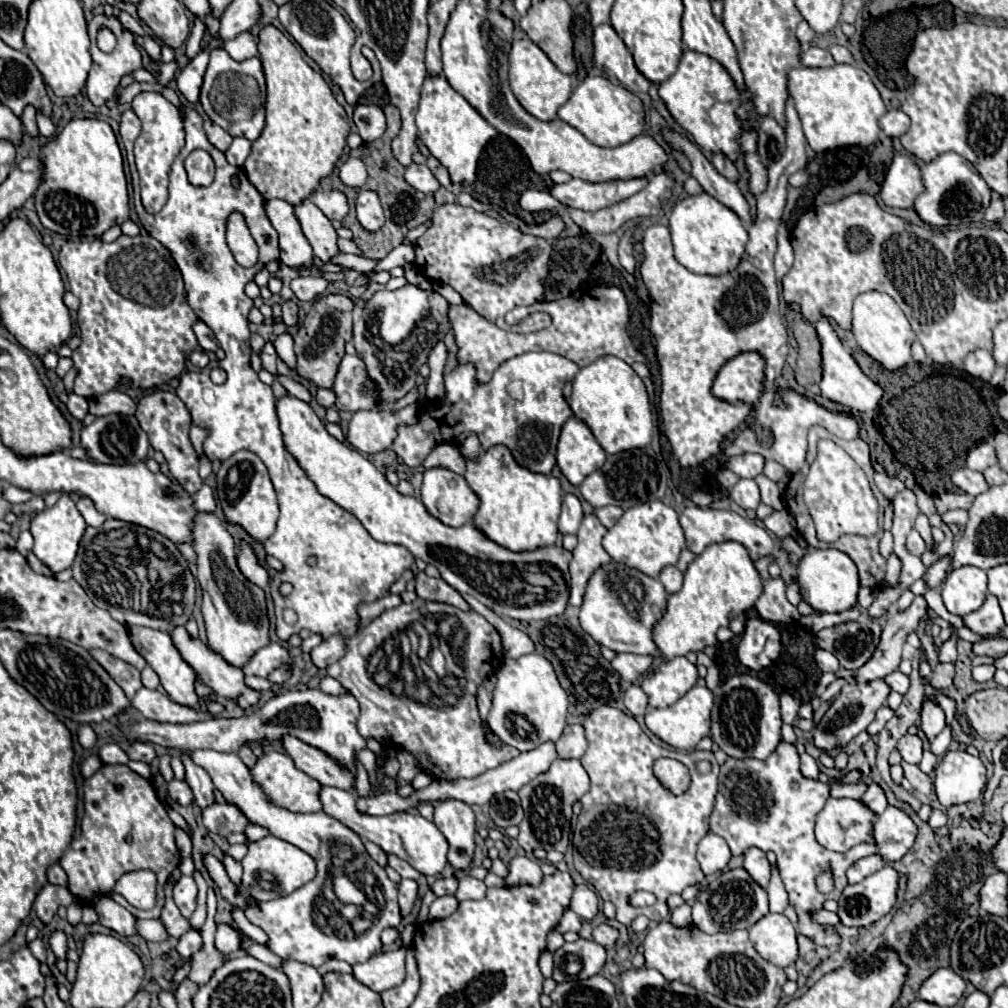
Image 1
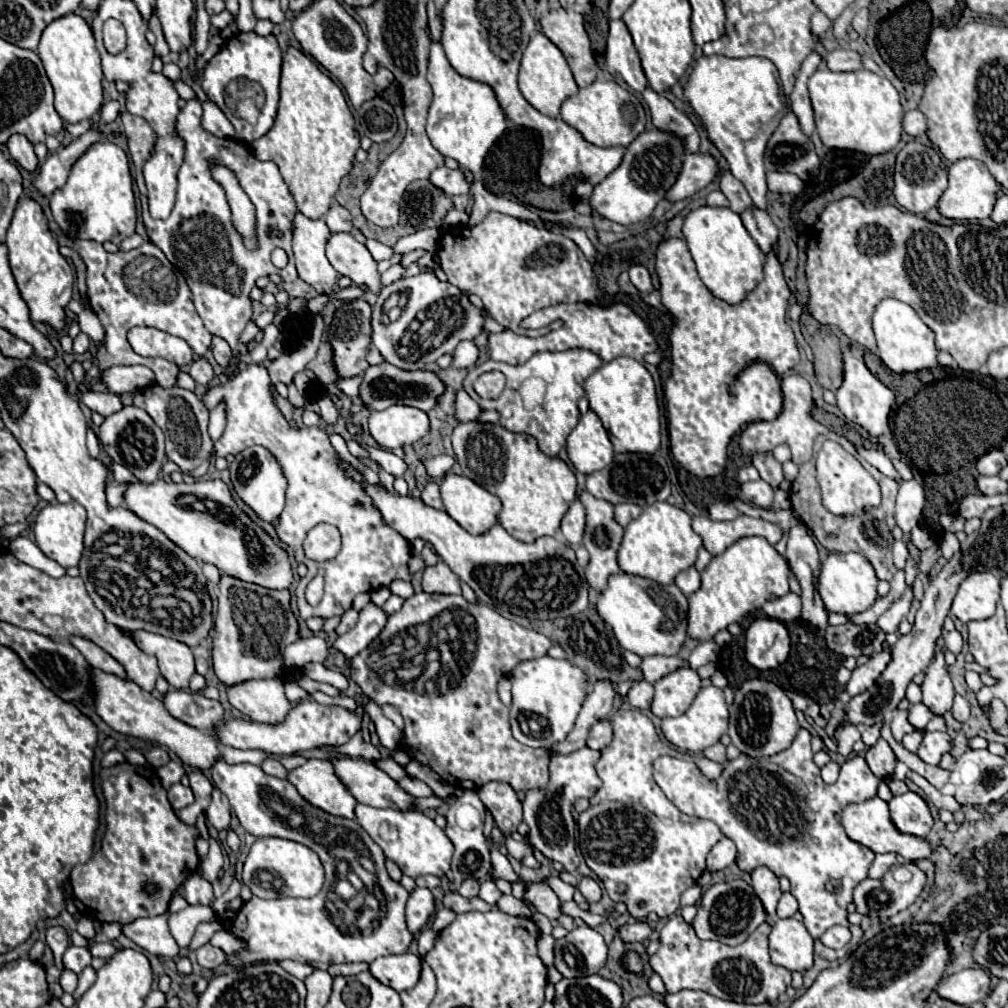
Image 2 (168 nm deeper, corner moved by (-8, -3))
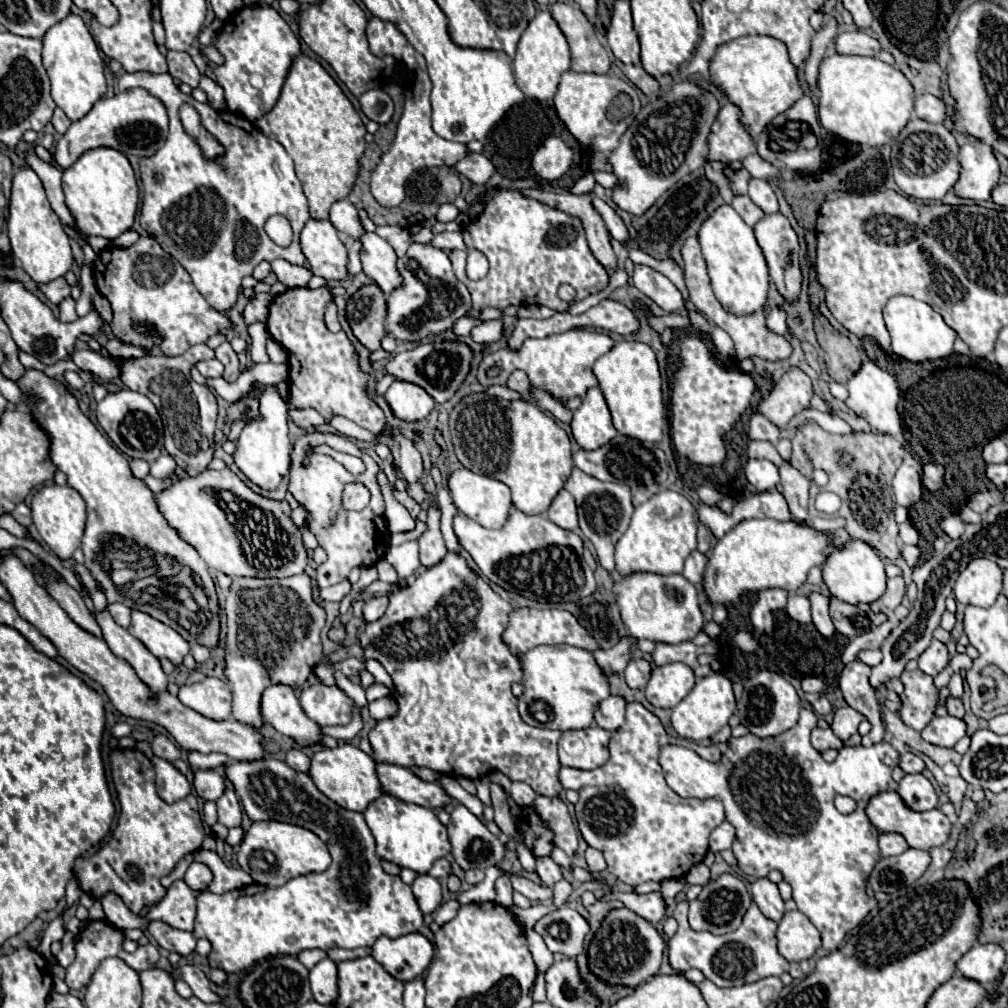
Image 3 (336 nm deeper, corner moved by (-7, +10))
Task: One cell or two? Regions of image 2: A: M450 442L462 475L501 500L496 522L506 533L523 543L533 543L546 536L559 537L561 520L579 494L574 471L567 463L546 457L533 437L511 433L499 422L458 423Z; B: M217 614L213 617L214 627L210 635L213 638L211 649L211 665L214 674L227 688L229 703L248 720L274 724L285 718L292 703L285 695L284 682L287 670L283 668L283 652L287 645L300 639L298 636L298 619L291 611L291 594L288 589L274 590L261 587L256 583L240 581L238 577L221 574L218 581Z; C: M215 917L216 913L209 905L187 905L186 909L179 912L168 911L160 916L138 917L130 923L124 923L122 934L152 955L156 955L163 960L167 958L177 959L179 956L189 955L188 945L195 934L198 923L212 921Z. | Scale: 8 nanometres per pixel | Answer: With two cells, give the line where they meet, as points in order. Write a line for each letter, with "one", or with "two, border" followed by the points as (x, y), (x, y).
A: one
B: two, border (284, 677), (250, 678), (226, 686)
C: two, border (169, 911), (166, 925), (172, 939), (179, 948), (180, 955)

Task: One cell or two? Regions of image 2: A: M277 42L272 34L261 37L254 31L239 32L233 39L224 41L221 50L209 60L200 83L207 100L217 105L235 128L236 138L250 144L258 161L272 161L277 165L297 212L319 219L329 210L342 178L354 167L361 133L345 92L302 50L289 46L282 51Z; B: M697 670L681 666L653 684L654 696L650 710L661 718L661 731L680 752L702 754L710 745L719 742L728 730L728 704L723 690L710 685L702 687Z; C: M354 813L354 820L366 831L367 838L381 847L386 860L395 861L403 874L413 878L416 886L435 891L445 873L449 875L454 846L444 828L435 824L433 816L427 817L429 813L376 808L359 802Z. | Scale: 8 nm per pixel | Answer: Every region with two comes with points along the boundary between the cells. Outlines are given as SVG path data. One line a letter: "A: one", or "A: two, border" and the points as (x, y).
A: two, border (282, 51), (279, 98), (274, 121), (264, 134), (249, 143)
B: two, border (702, 688), (696, 693), (683, 712), (676, 716), (665, 716), (662, 719)
C: two, border (414, 879), (420, 874), (432, 874), (438, 876), (441, 880)

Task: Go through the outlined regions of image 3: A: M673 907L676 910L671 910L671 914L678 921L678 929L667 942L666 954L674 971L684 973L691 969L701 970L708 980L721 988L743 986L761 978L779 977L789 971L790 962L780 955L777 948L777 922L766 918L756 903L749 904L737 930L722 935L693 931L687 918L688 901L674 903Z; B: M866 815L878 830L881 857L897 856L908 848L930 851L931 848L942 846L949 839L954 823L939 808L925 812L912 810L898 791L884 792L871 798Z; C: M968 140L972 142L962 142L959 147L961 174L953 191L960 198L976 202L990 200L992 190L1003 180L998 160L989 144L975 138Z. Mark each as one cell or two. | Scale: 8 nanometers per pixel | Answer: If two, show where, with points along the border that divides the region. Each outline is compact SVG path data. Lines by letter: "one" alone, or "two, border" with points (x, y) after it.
A: one
B: two, border (879, 834), (889, 831), (897, 832), (911, 847)
C: one

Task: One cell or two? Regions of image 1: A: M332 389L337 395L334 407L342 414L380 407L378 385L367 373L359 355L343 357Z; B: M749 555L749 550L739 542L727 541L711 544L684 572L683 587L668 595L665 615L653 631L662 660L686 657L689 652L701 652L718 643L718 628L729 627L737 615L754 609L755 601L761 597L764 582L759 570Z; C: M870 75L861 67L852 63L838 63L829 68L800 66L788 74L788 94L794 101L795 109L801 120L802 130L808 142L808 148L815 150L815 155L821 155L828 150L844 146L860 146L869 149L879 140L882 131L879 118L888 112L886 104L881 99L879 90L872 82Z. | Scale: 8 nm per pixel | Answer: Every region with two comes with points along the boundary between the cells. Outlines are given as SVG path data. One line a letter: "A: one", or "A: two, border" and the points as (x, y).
A: one
B: one
C: one

